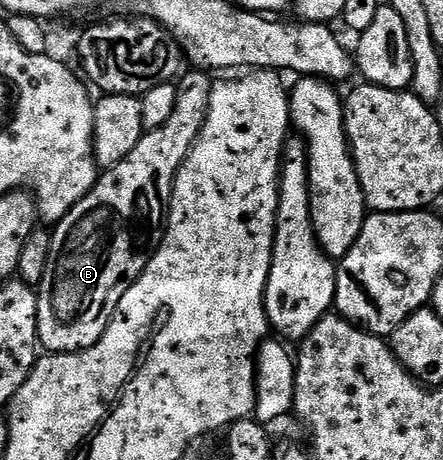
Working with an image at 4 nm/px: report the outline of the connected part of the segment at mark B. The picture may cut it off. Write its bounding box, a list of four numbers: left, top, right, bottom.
[38,69,213,355]

